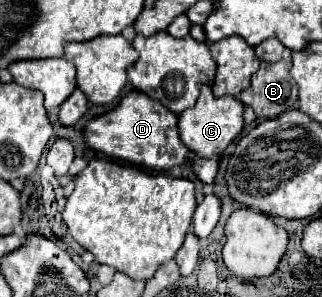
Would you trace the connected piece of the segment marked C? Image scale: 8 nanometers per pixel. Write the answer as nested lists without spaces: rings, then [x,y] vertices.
[[[200,87],[200,97],[196,101],[196,105],[192,109],[186,109],[182,115],[178,115],[178,131],[180,131],[180,139],[184,141],[184,145],[194,151],[196,155],[200,157],[218,157],[244,129],[244,119],[242,119],[242,113],[244,113],[244,105],[236,99],[236,97],[220,97],[216,99],[212,95],[212,89],[210,87]]]

